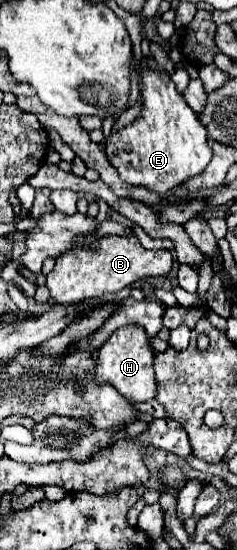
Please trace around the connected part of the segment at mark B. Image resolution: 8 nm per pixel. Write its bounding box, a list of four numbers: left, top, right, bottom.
[47,236,173,304]

